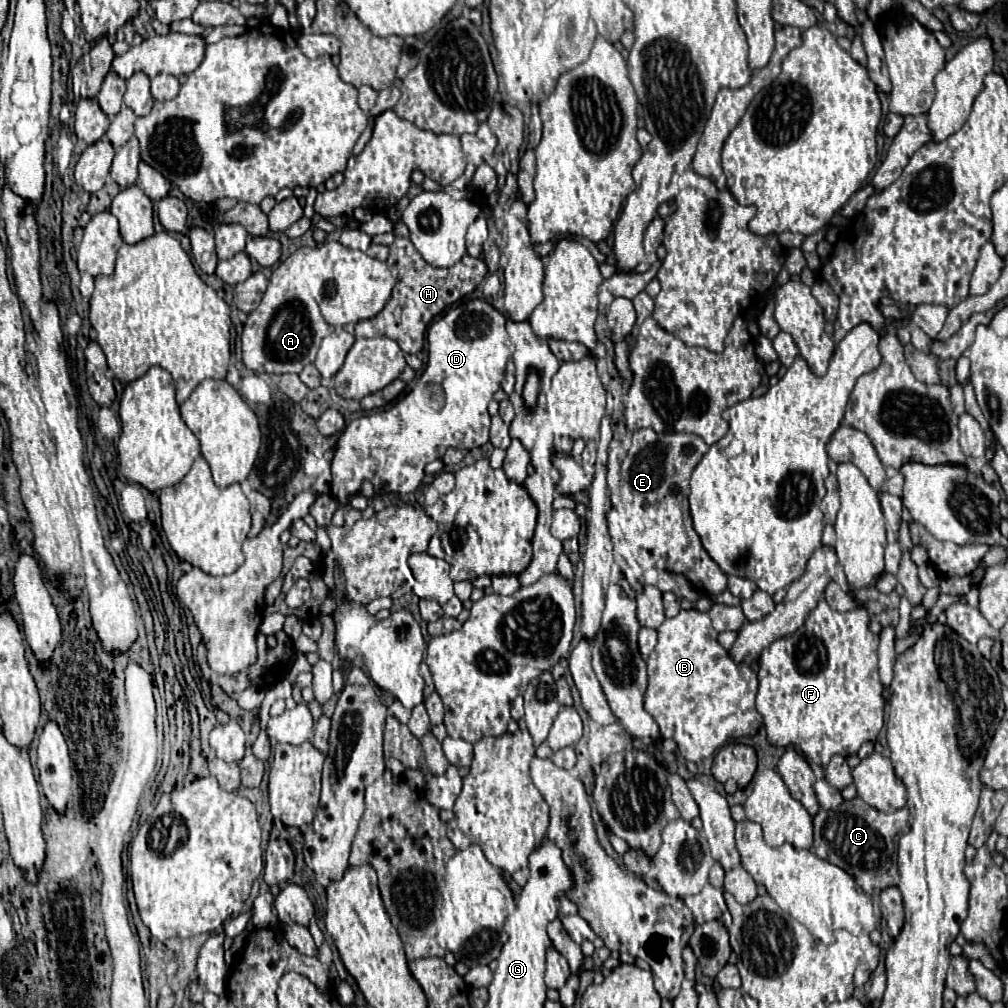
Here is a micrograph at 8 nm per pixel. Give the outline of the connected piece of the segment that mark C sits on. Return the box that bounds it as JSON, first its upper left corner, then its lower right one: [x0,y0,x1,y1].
[814,797,910,897]

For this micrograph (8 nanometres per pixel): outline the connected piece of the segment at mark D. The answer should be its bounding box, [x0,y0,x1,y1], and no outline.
[332,299,510,497]

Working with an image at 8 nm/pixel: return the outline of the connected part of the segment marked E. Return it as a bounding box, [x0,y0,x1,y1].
[620,429,726,593]

